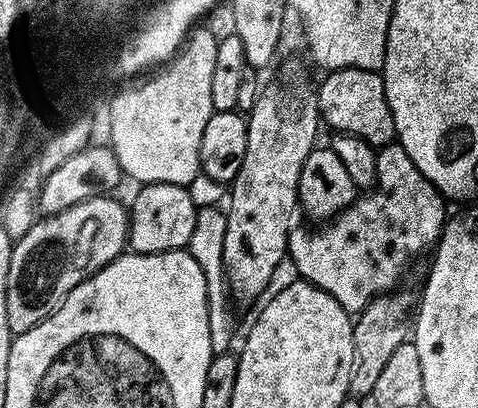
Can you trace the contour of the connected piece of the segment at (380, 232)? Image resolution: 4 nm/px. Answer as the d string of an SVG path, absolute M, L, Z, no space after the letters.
M388 143L377 151L377 183L385 190L385 195L378 189L370 190L354 199L340 215L318 226L321 227L318 231L308 231L297 225L289 233L287 259L290 264L293 262L294 269L301 274L298 276L335 297L335 301L339 301L339 305L343 305L343 309L350 313L360 313L377 296L394 290L402 282L401 274L405 266L424 247L432 248L436 244L447 222L445 196L423 177L423 173L419 173L419 169L415 169L415 161L407 157L407 149L403 149L400 143Z

